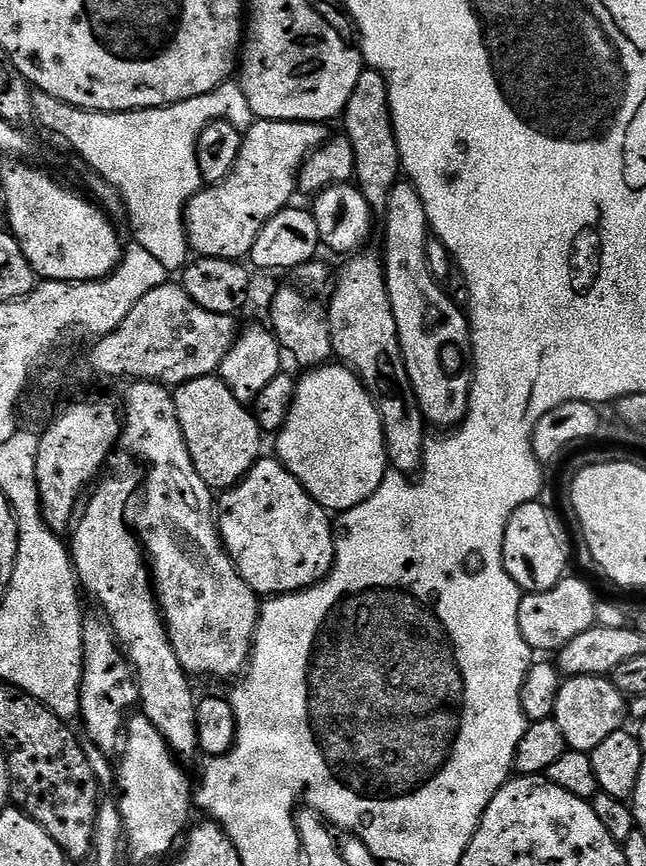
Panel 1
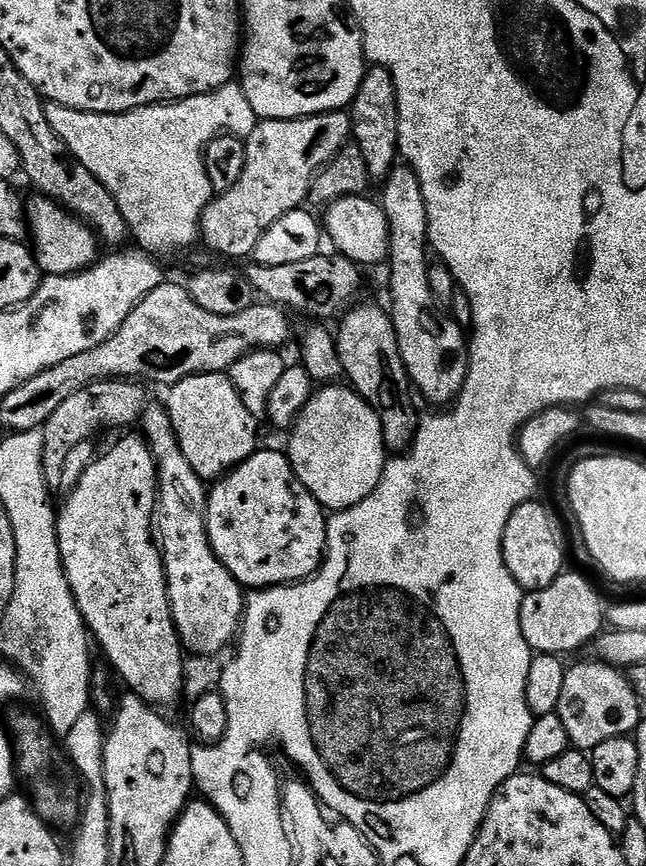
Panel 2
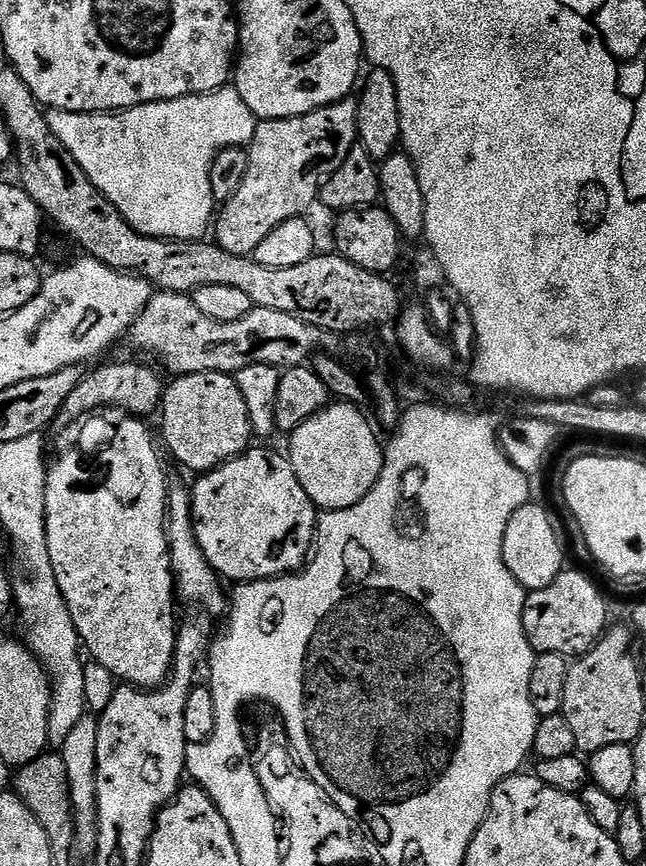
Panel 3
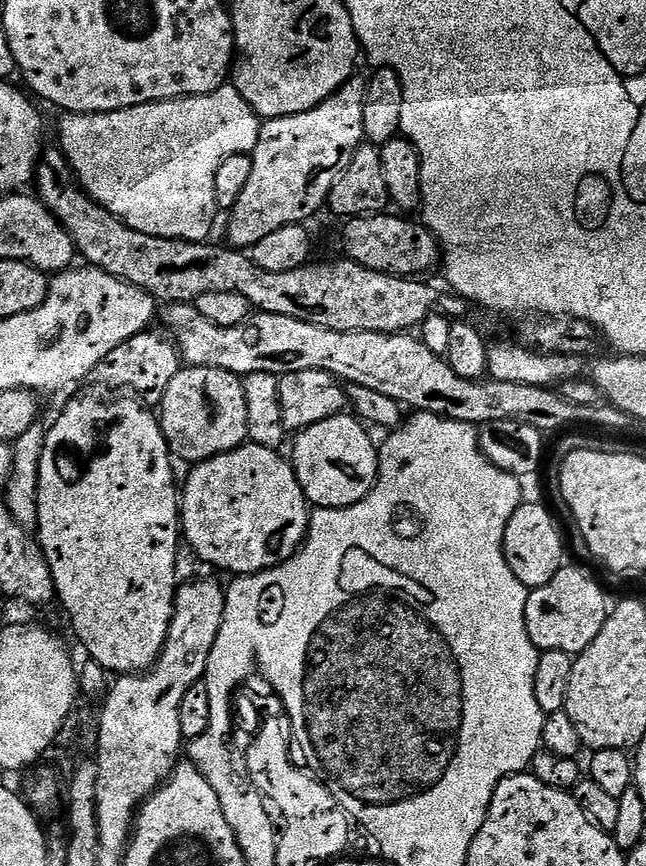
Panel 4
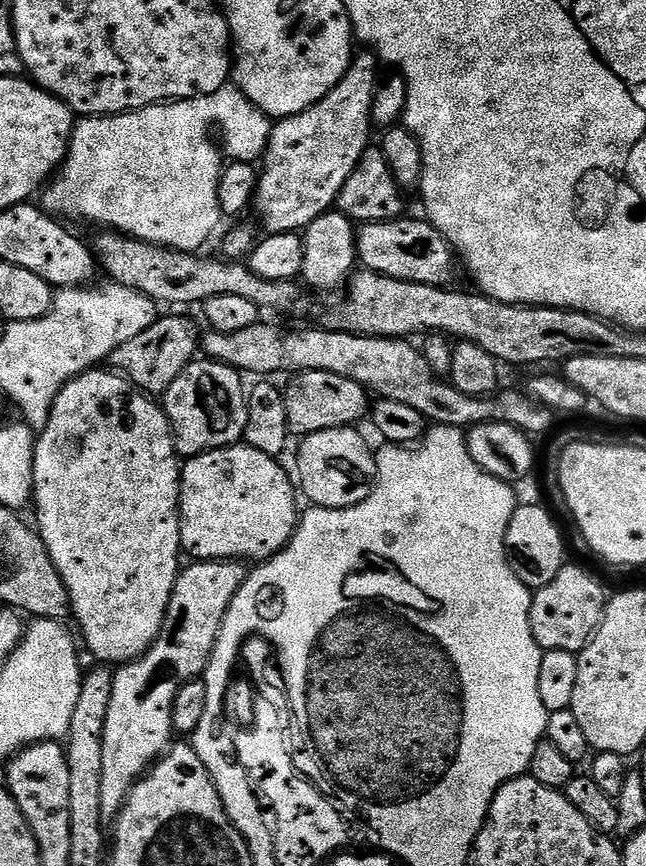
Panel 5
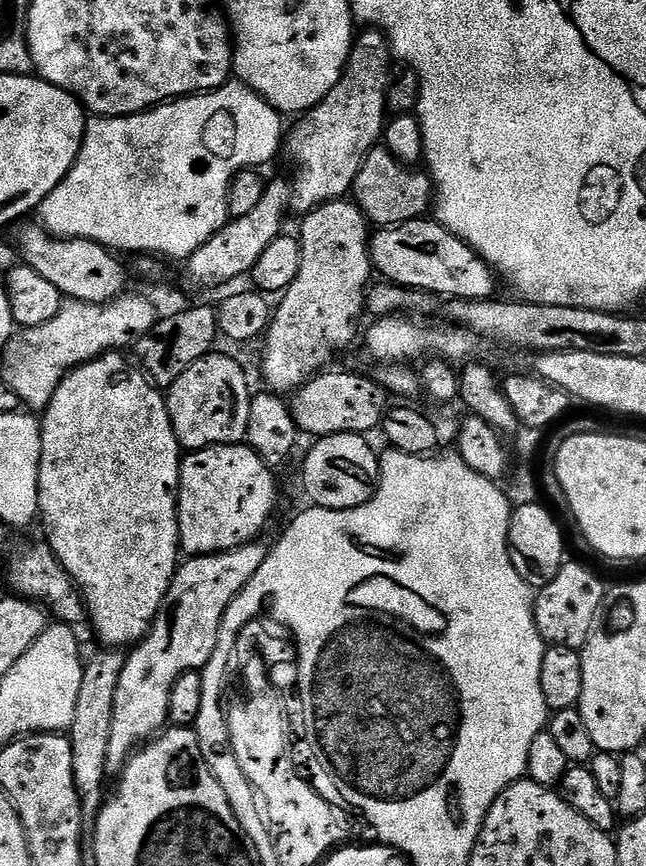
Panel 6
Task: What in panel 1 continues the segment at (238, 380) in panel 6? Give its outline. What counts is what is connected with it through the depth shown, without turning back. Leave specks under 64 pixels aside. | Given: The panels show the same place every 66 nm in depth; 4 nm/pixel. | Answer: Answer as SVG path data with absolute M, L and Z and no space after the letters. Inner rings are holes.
M219 375L194 378L179 385L174 395L178 426L182 426L190 458L202 482L206 482L206 486L213 490L236 487L262 456L262 433L249 405L238 402L238 398L230 394L230 386L226 386Z

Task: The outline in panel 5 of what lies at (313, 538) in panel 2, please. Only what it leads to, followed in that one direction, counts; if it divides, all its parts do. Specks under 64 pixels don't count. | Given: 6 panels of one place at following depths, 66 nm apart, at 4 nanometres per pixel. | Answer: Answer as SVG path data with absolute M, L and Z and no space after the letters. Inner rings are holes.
M243 442L187 457L180 469L180 546L183 555L192 556L188 558L196 562L263 562L286 548L296 533L302 512L296 509L297 485L280 463L277 457L262 454L262 450L249 448Z

